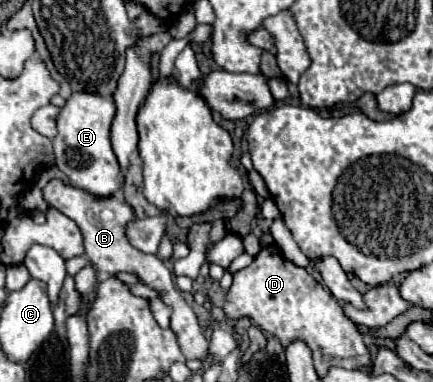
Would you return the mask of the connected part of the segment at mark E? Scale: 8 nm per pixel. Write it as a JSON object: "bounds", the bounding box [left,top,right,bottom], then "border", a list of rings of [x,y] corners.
{"bounds":[53,91,121,197],"border":[[[89,91],[73,93],[57,117],[57,137],[53,139],[55,165],[69,177],[69,183],[93,193],[97,197],[109,197],[119,189],[121,169],[111,151],[109,127],[115,115],[113,99],[93,95]]]}

